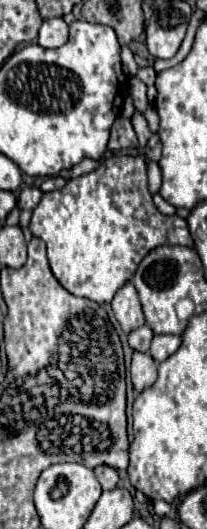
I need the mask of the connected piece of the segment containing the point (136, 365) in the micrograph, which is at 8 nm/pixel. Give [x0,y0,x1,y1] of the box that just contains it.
[131,352,157,392]

